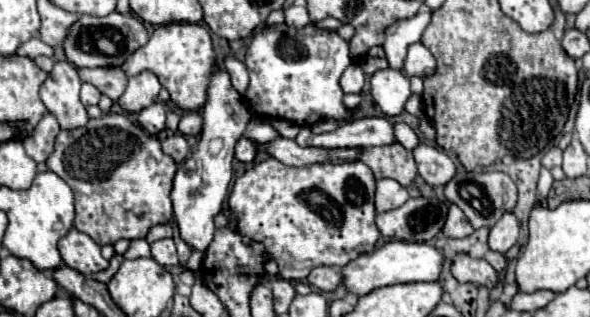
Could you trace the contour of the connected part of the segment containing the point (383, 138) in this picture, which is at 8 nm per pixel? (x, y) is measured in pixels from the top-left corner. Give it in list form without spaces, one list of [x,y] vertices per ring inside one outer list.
[[[361,118],[353,122],[341,124],[333,132],[325,134],[313,134],[309,128],[301,128],[299,136],[295,138],[297,144],[303,144],[303,148],[365,148],[365,146],[385,146],[395,142],[393,124],[385,118]]]

